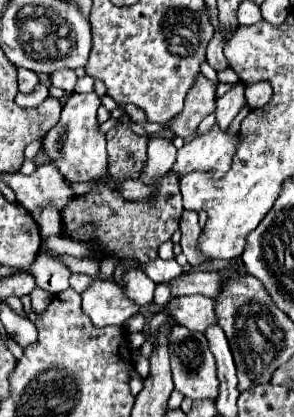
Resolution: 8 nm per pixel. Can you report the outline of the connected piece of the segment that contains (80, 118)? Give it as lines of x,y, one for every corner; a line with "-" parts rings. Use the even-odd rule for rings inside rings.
70,94
62,106
62,116
58,124
40,140
42,150
50,162
56,164
58,172
68,184
92,182
108,176
108,154
106,154
106,136
98,130
96,110
100,106
100,96
90,94

